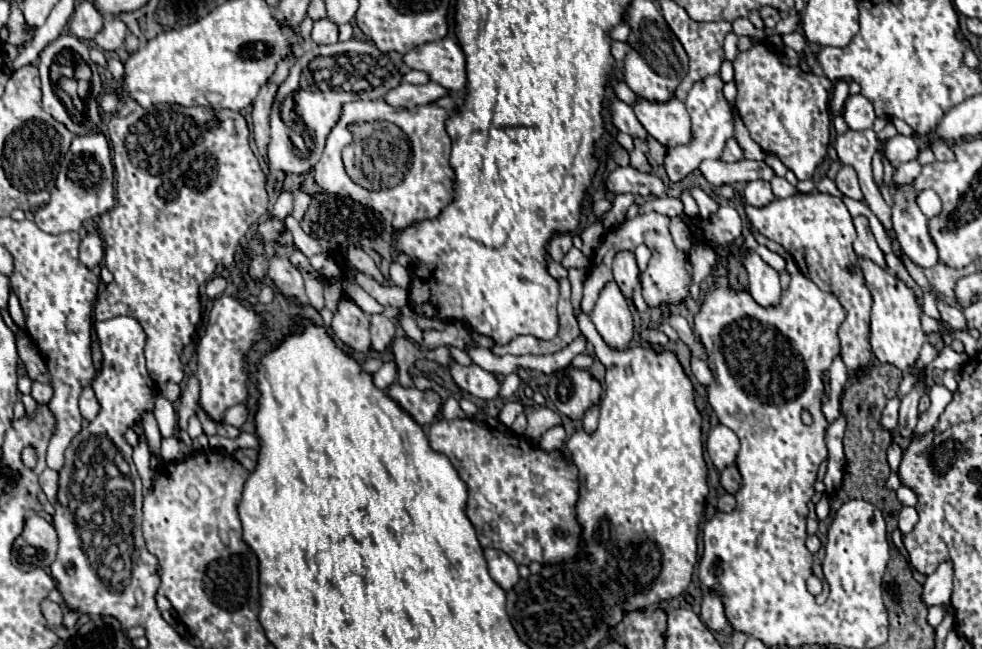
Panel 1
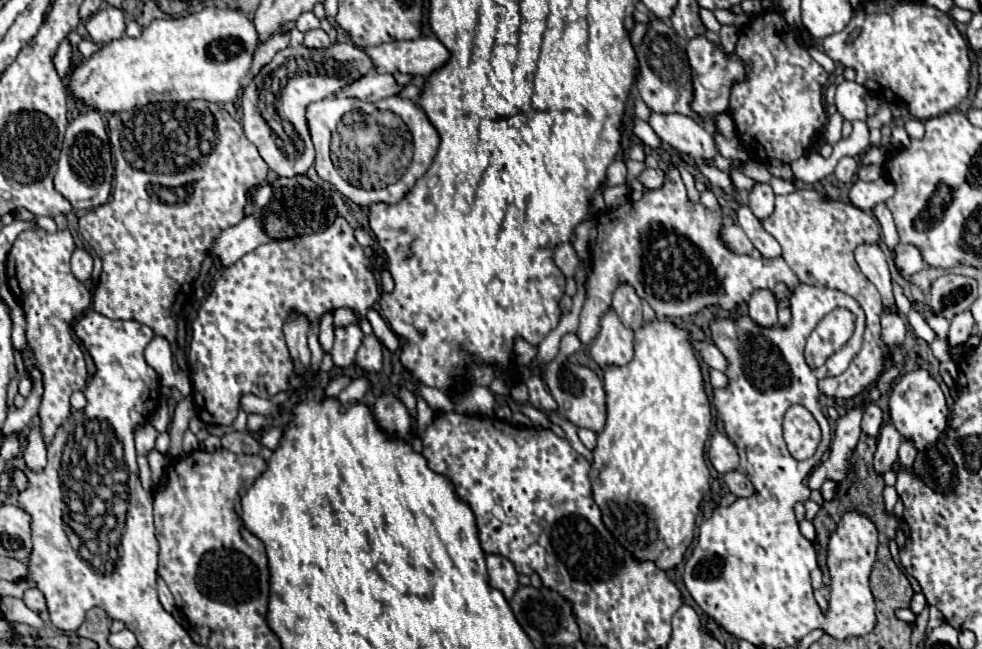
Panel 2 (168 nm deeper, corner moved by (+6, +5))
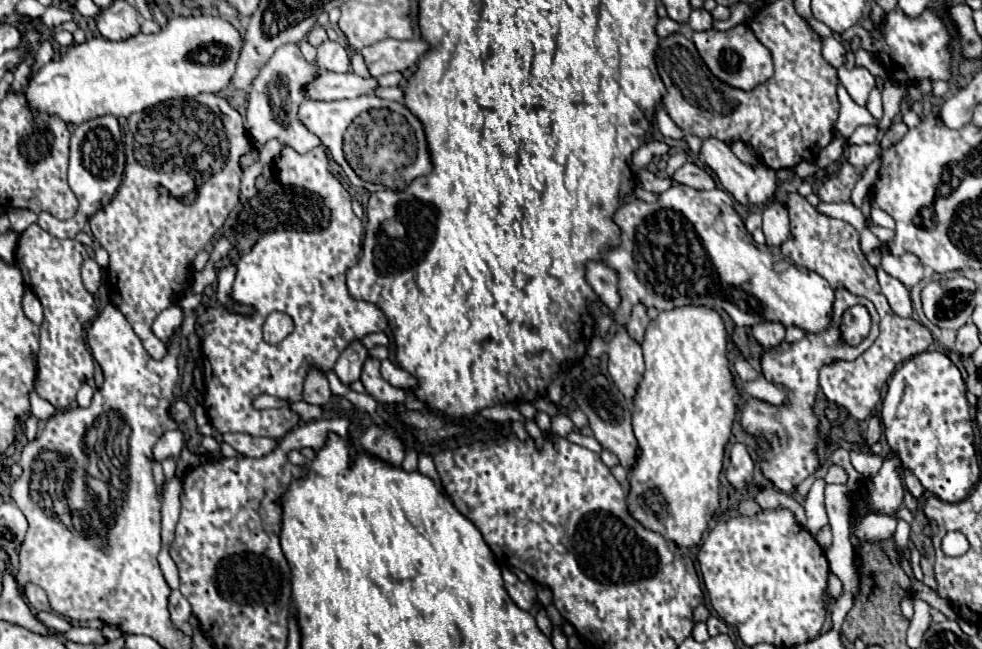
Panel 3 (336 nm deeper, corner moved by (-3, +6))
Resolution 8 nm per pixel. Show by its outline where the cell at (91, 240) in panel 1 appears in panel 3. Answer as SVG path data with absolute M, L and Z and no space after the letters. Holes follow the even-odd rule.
M87 258L81 266L81 274L83 274L83 284L85 288L95 294L97 288L99 288L99 280L101 280L101 268L99 264L93 260L93 258Z

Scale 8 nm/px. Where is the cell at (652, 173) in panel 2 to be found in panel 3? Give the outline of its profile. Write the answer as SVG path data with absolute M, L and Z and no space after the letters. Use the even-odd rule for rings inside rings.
M687 162L679 170L675 170L675 174L671 178L677 184L685 184L685 186L691 186L697 190L713 190L715 188L715 180L705 170L701 170L699 166L695 166L691 162Z

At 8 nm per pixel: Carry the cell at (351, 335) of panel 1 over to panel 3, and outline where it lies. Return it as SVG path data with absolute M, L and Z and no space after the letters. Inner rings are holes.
M353 340L343 352L341 352L341 356L337 358L337 362L335 362L335 374L339 376L339 380L343 382L343 384L349 384L349 382L353 382L353 380L357 380L359 378L359 374L361 374L361 368L363 368L363 362L367 360L367 356L369 356L369 352L367 352L367 348L363 346L363 342L361 340Z

